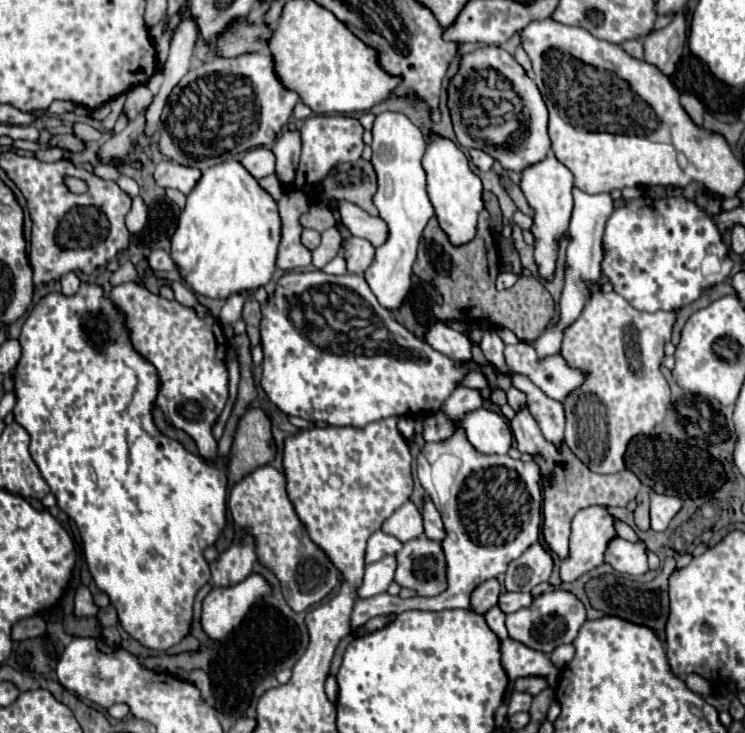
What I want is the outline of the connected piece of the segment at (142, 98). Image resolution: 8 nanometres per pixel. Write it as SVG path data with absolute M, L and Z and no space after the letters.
M139 85L139 87L135 87L133 91L127 93L121 115L127 115L127 119L133 121L135 117L139 117L147 109L147 105L151 101L153 101L153 93L145 85Z

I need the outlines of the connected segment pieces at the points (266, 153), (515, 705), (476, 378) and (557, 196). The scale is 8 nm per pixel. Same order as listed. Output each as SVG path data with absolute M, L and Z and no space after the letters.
M255 147L255 149L245 153L245 157L241 159L241 165L255 179L261 179L261 177L275 173L275 155L273 155L273 151L265 149L265 147Z
M513 693L511 697L511 703L509 703L509 715L517 713L517 711L527 711L529 709L529 703L531 703L531 695L527 693Z
M473 371L473 373L469 373L469 375L461 381L461 385L473 387L473 389L487 389L487 387L489 387L489 379L487 379L481 371Z
M549 153L543 161L529 165L527 169L521 171L519 187L523 195L527 197L529 205L535 209L531 231L535 235L535 261L539 265L539 273L551 279L555 273L555 261L557 261L557 241L569 227L571 205L573 205L573 197L571 197L573 173L553 153Z

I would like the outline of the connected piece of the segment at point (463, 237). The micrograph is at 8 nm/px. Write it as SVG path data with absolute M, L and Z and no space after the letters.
M429 133L427 149L423 155L423 169L427 173L427 193L435 207L441 229L449 235L453 245L467 243L475 235L477 215L483 209L481 179L471 171L465 153L451 139L441 137L439 133Z

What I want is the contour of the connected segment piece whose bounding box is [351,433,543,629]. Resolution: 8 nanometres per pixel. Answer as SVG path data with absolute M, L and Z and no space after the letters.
M455 433L451 441L425 443L417 457L417 477L445 523L445 539L441 541L441 547L447 561L447 589L429 599L401 599L389 593L357 599L351 613L353 629L361 627L371 617L403 613L415 607L423 611L469 609L471 591L479 583L505 573L511 561L539 541L543 497L539 487L539 467L535 461L523 463L509 455L475 453L463 433Z

